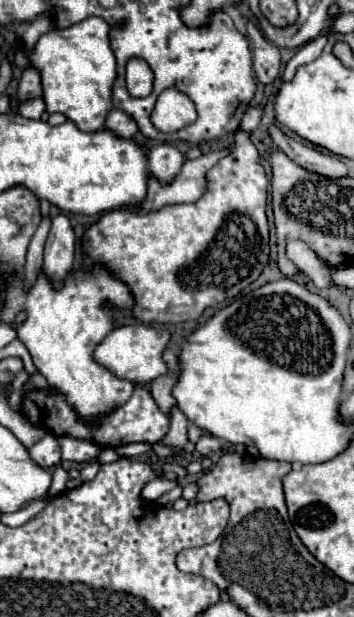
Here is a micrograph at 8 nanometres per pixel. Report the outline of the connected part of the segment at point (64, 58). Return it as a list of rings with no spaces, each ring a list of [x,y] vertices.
[[[88,17],[78,25],[62,31],[48,31],[36,43],[32,55],[18,51],[16,67],[30,63],[42,75],[44,101],[48,113],[62,113],[82,131],[102,131],[112,109],[112,85],[116,79],[116,59],[108,41],[108,23],[98,17]]]

